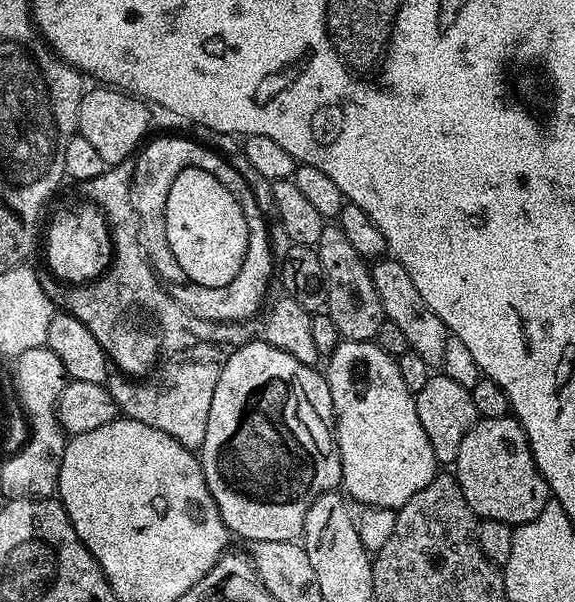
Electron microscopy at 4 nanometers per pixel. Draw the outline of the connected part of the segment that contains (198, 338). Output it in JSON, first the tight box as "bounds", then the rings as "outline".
{"bounds":[37,160,261,375],"outline":[[[132,160],[121,161],[117,165],[110,165],[95,179],[84,182],[83,189],[89,192],[88,200],[105,214],[108,220],[108,226],[112,236],[112,264],[107,271],[98,277],[96,281],[89,284],[64,284],[54,278],[49,271],[37,273],[39,283],[43,291],[48,295],[49,300],[53,302],[58,310],[75,315],[99,339],[105,352],[109,354],[110,362],[122,369],[122,374],[133,375],[129,373],[145,373],[151,368],[163,355],[177,353],[203,343],[213,343],[215,345],[229,345],[230,348],[237,348],[247,344],[251,340],[256,340],[261,333],[260,324],[256,320],[248,321],[230,321],[230,323],[215,323],[209,320],[203,320],[193,316],[185,307],[181,306],[166,289],[166,286],[155,274],[147,256],[144,254],[141,245],[139,245],[138,230],[140,222],[135,213],[133,204],[131,204],[131,185],[133,179],[134,162]]]}

